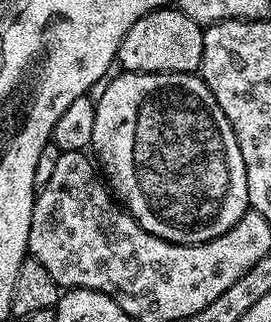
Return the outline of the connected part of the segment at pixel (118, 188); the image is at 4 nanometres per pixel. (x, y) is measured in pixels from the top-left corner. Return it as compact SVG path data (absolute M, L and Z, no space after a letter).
M124 71L120 75L121 77L116 78L113 76L99 90L99 93L101 93L100 97L98 96L95 100L94 135L92 136L92 144L90 146L95 160L102 170L103 180L110 186L111 192L119 198L123 208L132 214L133 219L143 229L150 231L155 237L161 237L179 245L197 245L203 241L214 239L226 231L230 231L230 227L234 227L234 223L241 221L245 213L249 212L250 209L246 163L243 162L242 151L239 150L236 133L223 113L222 107L218 105L214 95L211 94L210 87L207 86L207 83L200 75L193 75L191 73L133 73Z

